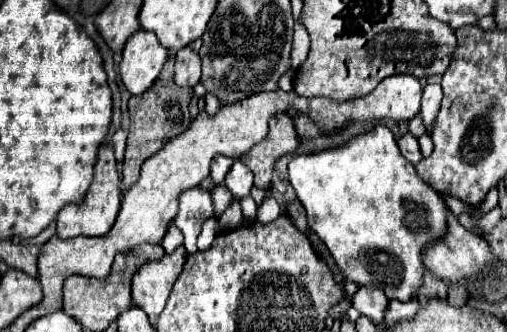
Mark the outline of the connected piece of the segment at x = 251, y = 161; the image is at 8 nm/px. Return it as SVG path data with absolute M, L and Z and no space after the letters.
M277 113L269 121L269 133L265 141L253 145L247 153L243 153L239 159L255 173L255 187L269 189L271 187L271 175L273 175L273 163L285 155L293 153L297 149L297 131L293 127L293 119L287 113Z

